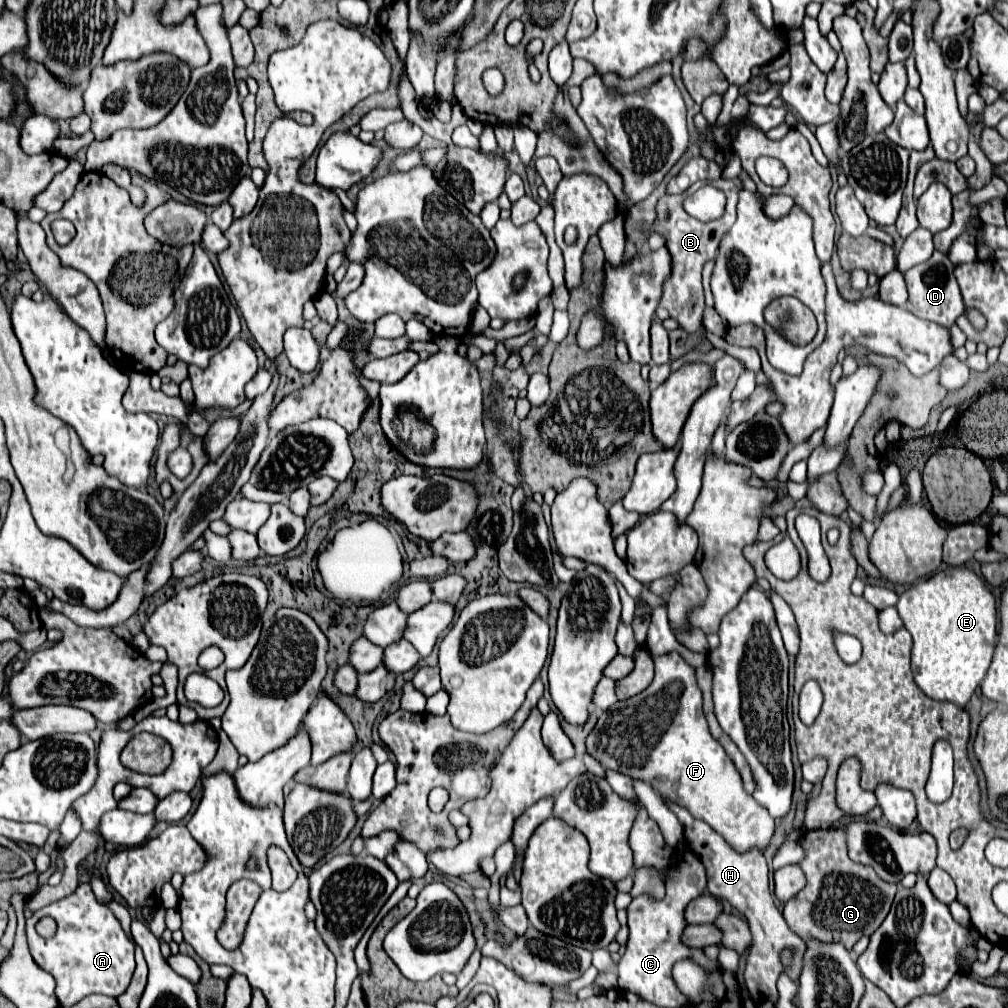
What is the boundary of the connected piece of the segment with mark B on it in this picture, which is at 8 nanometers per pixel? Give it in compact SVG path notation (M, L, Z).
M716 179L716 181L704 181L704 185L714 185L716 189L722 189L726 193L726 211L720 219L710 221L710 223L702 223L694 217L690 217L684 207L682 201L690 195L690 191L695 191L695 184L681 195L664 195L658 205L656 205L656 217L658 217L658 225L656 231L662 233L666 237L666 245L670 249L672 261L674 261L674 273L670 275L670 279L664 285L664 295L660 305L668 309L670 317L674 317L680 327L688 333L698 331L698 327L702 325L702 311L704 311L704 293L702 293L702 267L706 261L716 259L716 251L718 251L718 241L722 239L722 235L730 229L730 225L734 225L736 221L736 201L738 201L738 189L742 189L740 179Z

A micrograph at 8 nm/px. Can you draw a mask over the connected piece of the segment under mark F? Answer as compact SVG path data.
M676 651L650 657L656 665L654 681L640 695L634 695L628 701L618 701L612 709L608 709L608 713L600 715L594 731L586 739L588 753L598 759L602 767L620 771L632 779L642 779L670 801L686 807L696 819L706 821L716 833L720 833L724 841L738 853L746 853L754 847L764 851L774 837L774 819L762 805L754 801L752 795L744 791L742 777L732 759L710 735L708 721L702 711L702 691L698 687L696 669L688 665L684 657Z

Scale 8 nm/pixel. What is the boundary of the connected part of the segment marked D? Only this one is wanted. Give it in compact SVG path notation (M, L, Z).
M936 253L926 261L920 263L916 267L912 267L906 275L906 285L908 285L908 303L906 309L910 309L910 313L934 321L942 327L952 327L954 321L964 313L964 303L962 303L962 295L954 277L954 265L950 263L948 257L942 257L942 253Z

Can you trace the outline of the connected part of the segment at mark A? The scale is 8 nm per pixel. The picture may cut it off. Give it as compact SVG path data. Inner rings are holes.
M80 883L70 897L36 911L26 921L26 937L36 965L56 979L56 997L64 1007L72 1007L82 997L94 993L118 997L130 985L134 973L134 943L126 937L114 913L94 899L90 883ZM42 917L52 917L58 923L56 935L50 939L36 933L34 925Z

